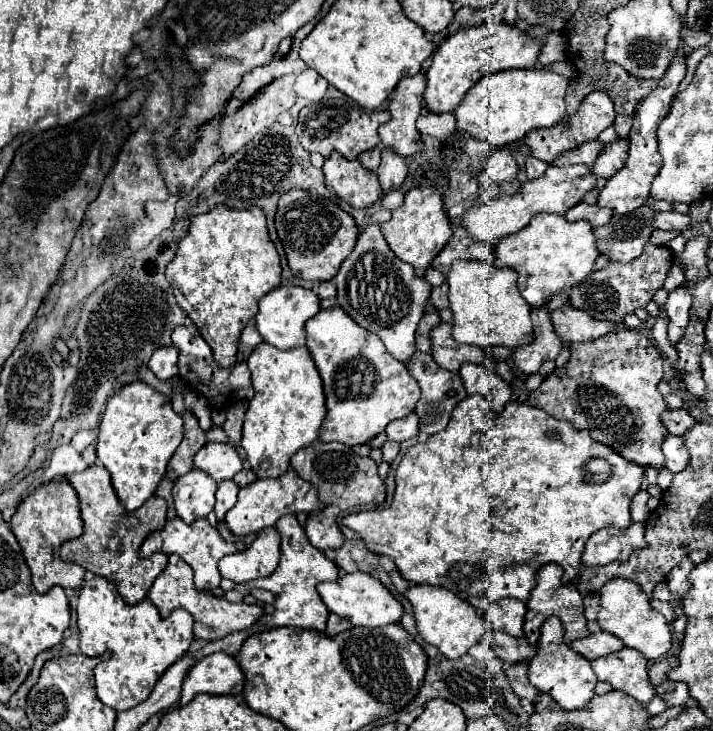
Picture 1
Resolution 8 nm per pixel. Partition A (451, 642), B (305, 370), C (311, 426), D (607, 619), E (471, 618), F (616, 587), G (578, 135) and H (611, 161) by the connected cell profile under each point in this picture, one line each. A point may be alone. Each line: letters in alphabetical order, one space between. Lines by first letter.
A E
B C
D F
G
H

